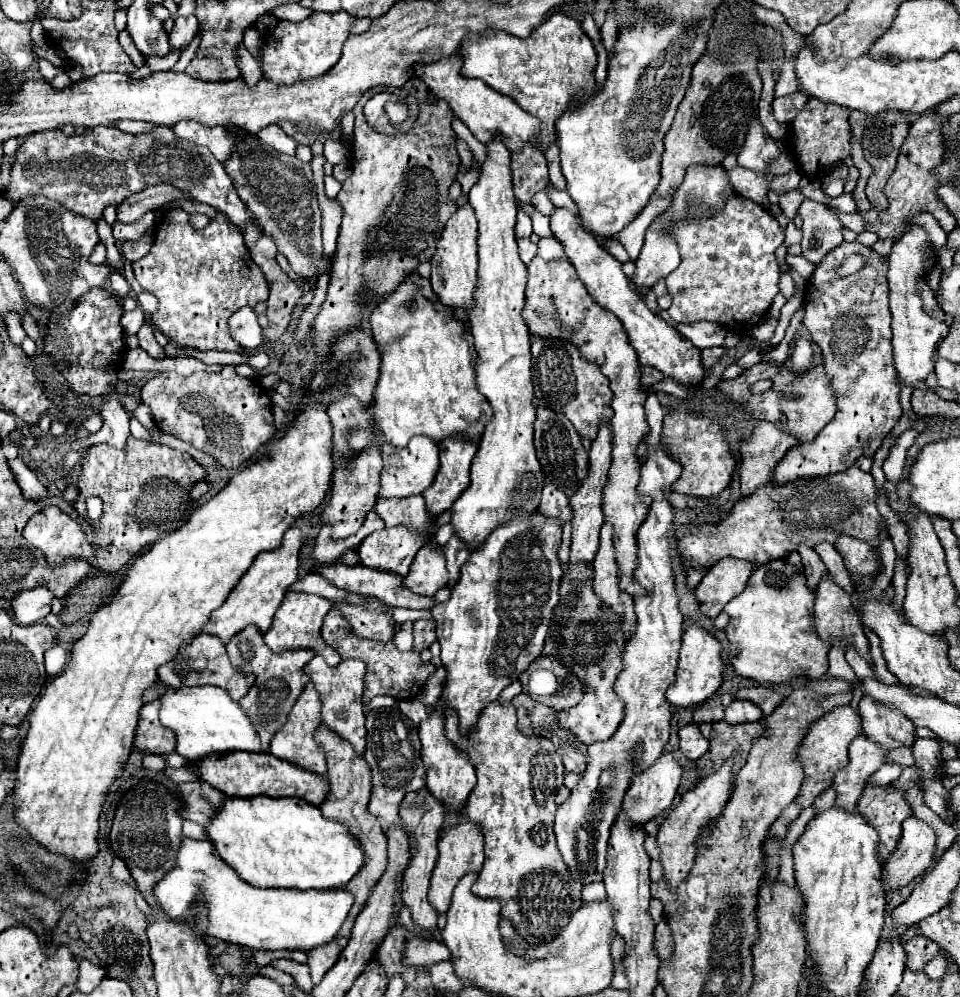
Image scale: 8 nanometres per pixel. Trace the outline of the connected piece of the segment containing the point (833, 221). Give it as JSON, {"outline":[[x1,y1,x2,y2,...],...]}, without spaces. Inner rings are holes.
{"outline":[[805,198,799,206,799,216,803,218,801,256,809,262,821,262,829,250,843,242,843,224,827,204]]}

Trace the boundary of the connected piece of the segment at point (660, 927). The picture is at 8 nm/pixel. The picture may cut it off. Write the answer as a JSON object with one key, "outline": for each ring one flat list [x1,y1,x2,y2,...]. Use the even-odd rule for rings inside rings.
{"outline":[[665,920,655,926,655,954,661,958,661,962,669,960,673,954,673,936]]}

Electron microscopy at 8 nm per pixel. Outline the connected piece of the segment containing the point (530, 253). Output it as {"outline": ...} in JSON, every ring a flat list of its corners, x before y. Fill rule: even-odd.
{"outline":[[519,238,519,256,523,264,529,264,535,254,537,254,537,244,531,242,531,238]]}

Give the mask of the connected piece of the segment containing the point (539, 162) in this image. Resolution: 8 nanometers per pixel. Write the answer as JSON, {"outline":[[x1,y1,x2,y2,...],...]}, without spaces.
{"outline":[[523,144,519,152,511,152,513,190,521,202,529,202,531,196,549,184,547,160,537,146]]}

